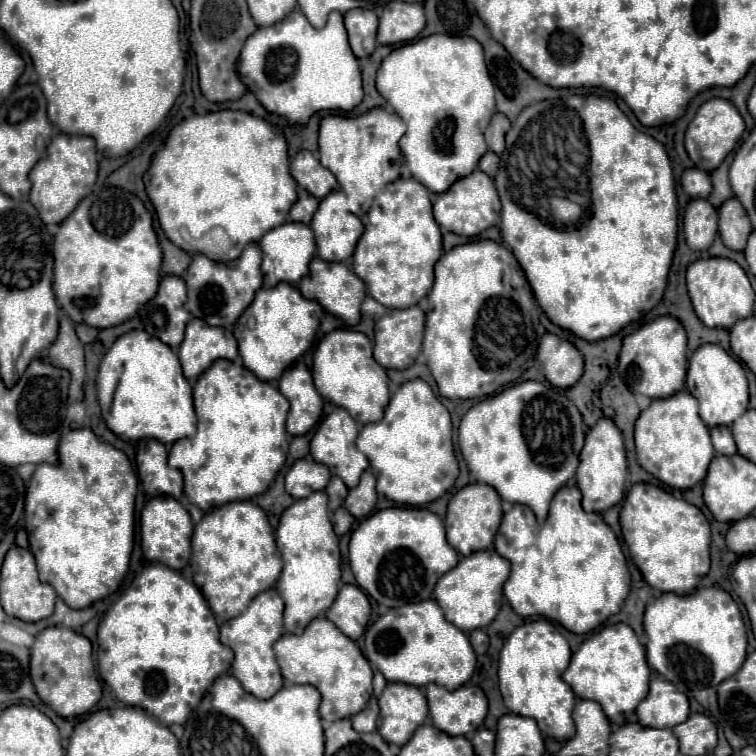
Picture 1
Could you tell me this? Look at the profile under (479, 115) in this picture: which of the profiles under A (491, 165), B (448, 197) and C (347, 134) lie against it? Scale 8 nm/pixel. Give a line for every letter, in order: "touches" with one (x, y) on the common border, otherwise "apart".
A: touches (480, 158)
B: touches (453, 181)
C: touches (401, 137)

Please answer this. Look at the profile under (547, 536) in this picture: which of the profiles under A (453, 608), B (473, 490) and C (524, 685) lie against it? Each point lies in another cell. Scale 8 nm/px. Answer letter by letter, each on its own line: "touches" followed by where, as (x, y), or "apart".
A: touches (509, 571)
B: touches (498, 528)
C: touches (545, 618)

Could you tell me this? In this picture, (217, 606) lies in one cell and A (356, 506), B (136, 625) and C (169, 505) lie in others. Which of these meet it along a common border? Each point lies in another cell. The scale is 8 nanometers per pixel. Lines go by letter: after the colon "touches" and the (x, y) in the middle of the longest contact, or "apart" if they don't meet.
A: apart
B: touches (205, 599)
C: touches (190, 544)

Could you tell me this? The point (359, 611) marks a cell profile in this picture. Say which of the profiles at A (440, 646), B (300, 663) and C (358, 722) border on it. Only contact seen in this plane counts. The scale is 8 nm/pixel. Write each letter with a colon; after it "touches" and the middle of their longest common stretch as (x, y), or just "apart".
A: touches (364, 631)
B: touches (339, 629)
C: apart

